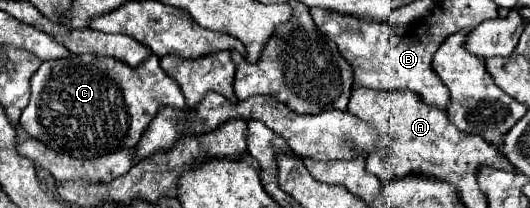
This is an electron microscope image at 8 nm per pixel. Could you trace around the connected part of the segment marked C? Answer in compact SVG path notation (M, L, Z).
M71 55L71 59L59 59L55 63L41 63L31 77L31 99L23 109L19 125L35 139L51 147L53 151L67 153L77 159L95 159L115 153L119 149L133 149L149 123L163 107L175 107L187 111L183 91L177 81L171 79L161 67L159 57L151 55L141 67L133 69L111 57L97 55Z

